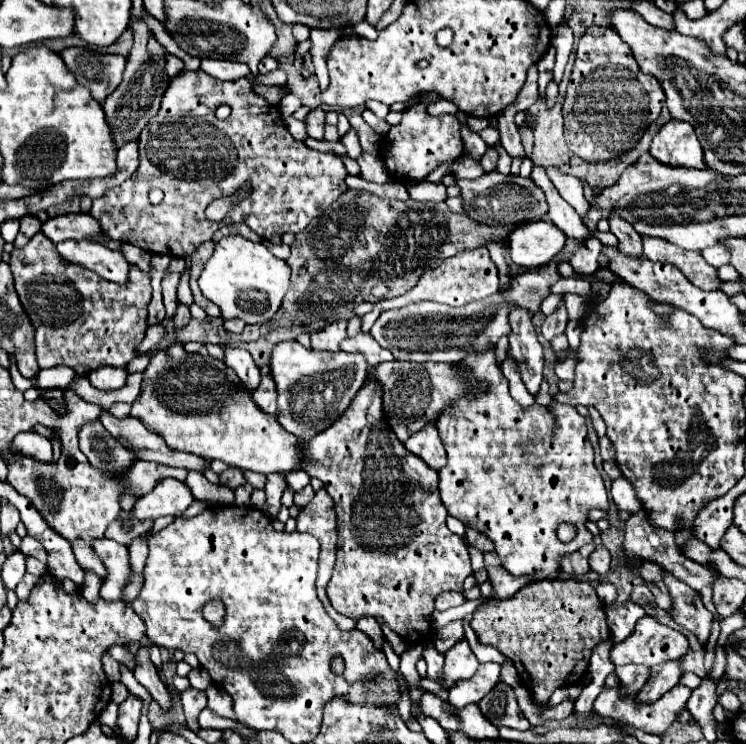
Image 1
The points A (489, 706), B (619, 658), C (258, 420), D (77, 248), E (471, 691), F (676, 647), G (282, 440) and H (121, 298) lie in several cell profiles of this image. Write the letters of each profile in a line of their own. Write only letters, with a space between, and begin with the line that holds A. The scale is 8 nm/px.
A
B F
C G
D
E
H

